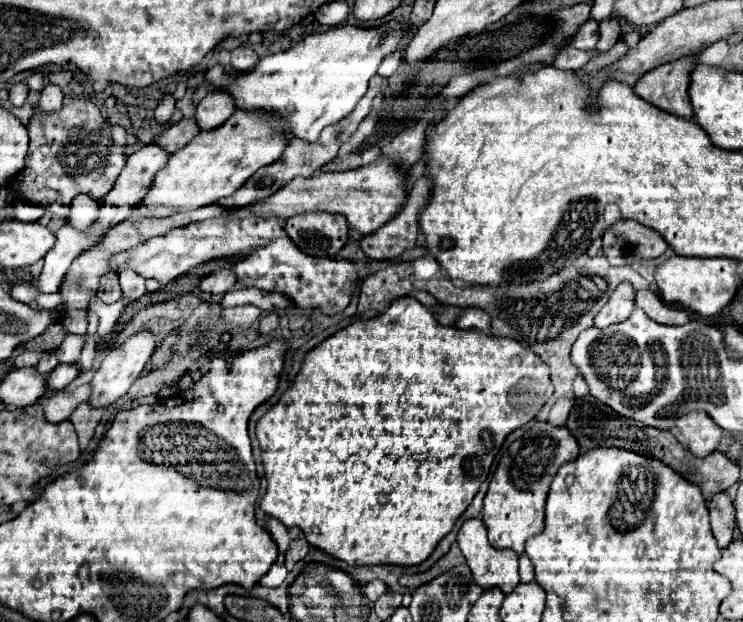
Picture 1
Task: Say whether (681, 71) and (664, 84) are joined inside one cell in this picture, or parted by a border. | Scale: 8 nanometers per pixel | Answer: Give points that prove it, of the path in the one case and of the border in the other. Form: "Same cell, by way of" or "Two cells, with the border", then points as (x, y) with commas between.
Same cell, by way of (672, 79)

